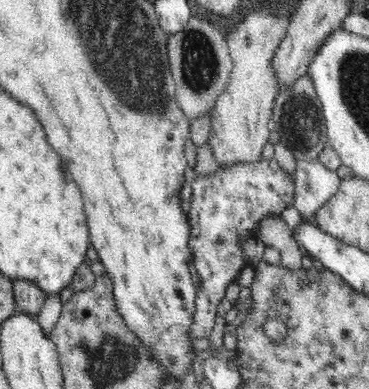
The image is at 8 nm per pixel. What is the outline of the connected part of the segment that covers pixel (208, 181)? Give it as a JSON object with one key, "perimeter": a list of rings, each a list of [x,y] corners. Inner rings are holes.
{"perimeter":[[[259,156],[257,160],[233,160],[221,164],[213,174],[199,174],[185,165],[183,183],[191,188],[186,215],[188,260],[193,262],[194,299],[190,321],[184,328],[184,338],[208,338],[213,332],[217,310],[224,302],[229,284],[237,280],[241,270],[250,265],[245,253],[249,240],[260,240],[259,230],[265,220],[283,220],[283,212],[295,203],[294,175],[277,160]]]}

